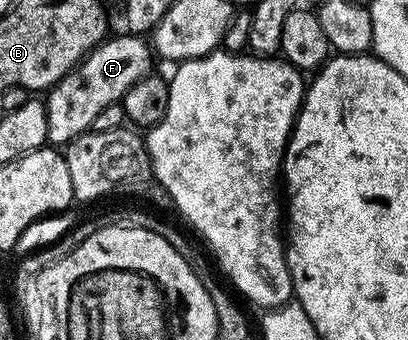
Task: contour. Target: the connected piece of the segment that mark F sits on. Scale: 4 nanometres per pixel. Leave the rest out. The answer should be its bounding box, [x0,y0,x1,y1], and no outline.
[46,35,152,146]

